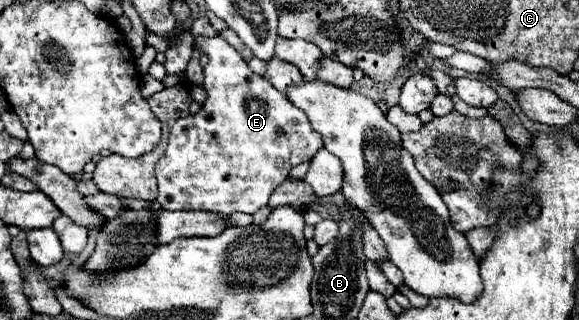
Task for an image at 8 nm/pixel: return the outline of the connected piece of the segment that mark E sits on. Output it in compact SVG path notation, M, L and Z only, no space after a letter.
M216 35L216 37L212 37L212 39L198 37L198 39L196 39L196 45L198 45L198 47L202 49L202 53L206 53L208 59L210 59L208 65L204 67L204 83L202 83L204 89L206 89L206 93L208 93L208 97L206 97L202 109L200 109L196 115L188 115L188 117L178 119L178 121L174 123L174 127L170 129L166 153L164 153L164 157L156 163L156 179L158 179L158 199L156 199L156 201L160 203L162 209L170 209L170 211L210 211L210 213L222 213L222 215L232 215L232 213L238 213L238 211L240 211L240 213L256 213L260 207L268 205L270 195L272 195L274 189L288 177L288 173L290 173L290 169L292 169L294 165L300 165L300 163L304 163L304 161L310 161L310 159L318 153L318 149L322 149L322 137L320 137L318 131L314 131L314 129L310 127L310 121L306 119L306 115L304 115L300 109L296 109L296 107L286 99L284 93L280 93L278 89L274 89L274 87L270 85L270 81L266 81L264 77L256 75L256 73L246 65L246 61L240 57L240 53L238 53L234 47L230 47L220 35Z

